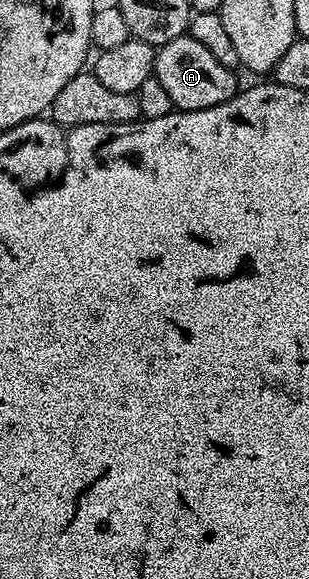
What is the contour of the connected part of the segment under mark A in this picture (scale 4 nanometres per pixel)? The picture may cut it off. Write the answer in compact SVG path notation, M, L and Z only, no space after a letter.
M182 35L169 41L155 52L155 73L153 78L161 81L165 93L169 93L172 108L180 111L200 111L213 105L229 101L240 90L241 83L235 80L236 72L221 65L190 35Z

